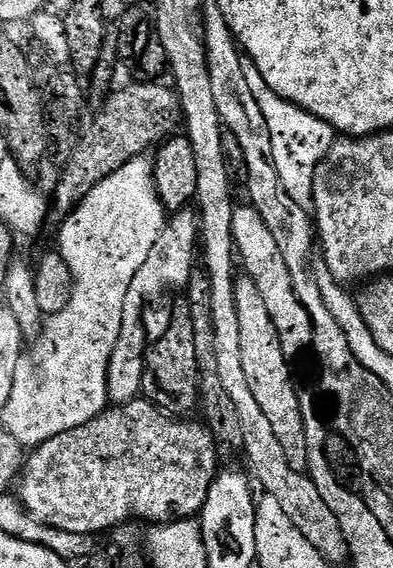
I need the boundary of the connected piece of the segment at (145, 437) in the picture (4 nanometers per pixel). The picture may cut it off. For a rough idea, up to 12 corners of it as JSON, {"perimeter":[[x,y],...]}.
{"perimeter":[[145,397],[31,450],[20,502],[94,537],[197,516],[209,426]]}

